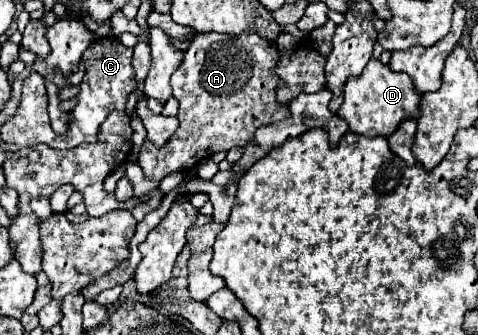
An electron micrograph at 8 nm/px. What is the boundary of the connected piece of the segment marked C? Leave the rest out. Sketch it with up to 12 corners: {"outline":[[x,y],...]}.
{"outline":[[102,37],[82,61],[68,141],[94,143],[134,91],[132,49]]}

